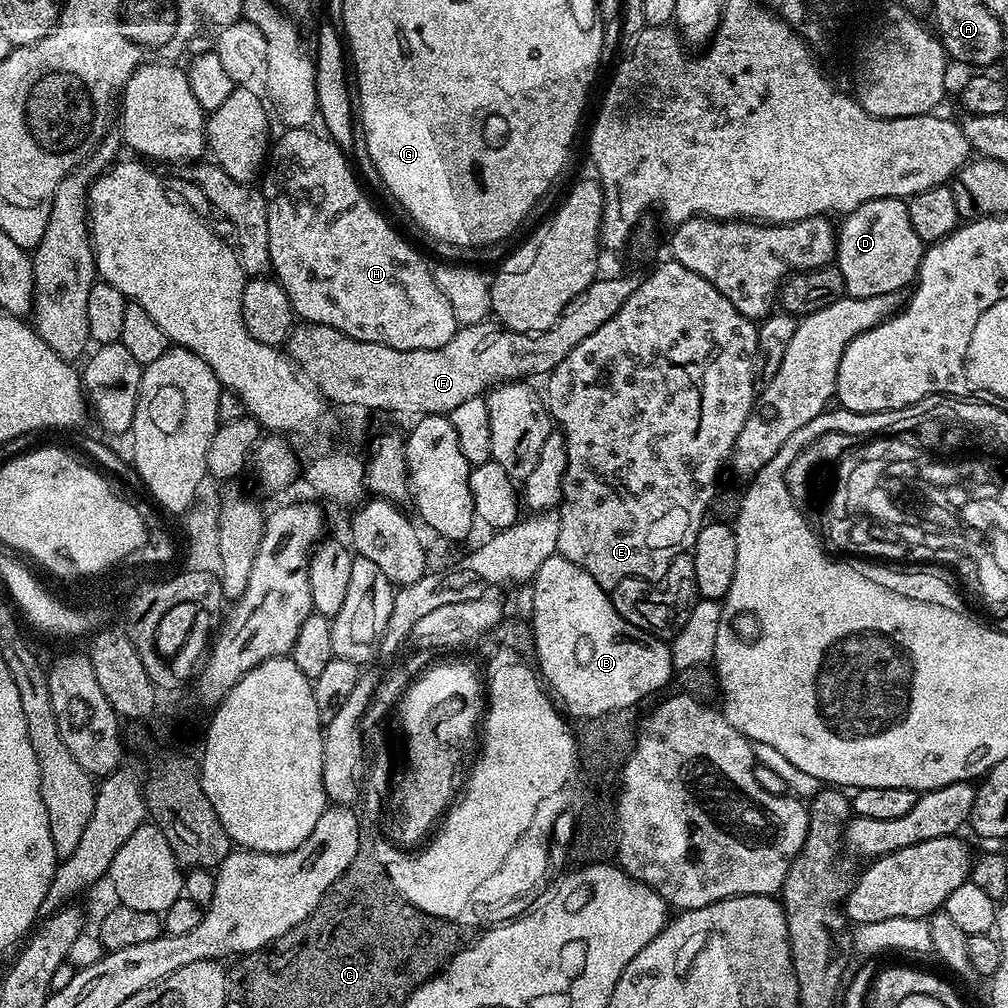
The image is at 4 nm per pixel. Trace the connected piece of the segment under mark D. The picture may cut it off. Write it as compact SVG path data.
M887 196L862 202L841 220L834 264L840 269L847 295L874 298L874 294L903 293L915 281L926 245L914 231L903 199Z

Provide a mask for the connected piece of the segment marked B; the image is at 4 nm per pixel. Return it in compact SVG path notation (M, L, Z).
M559 554L546 558L531 587L534 606L530 623L536 636L535 659L540 660L538 672L569 717L589 720L607 712L631 709L632 704L667 686L668 679L674 675L671 647L661 637L626 622L626 618L614 610L611 595L600 588L582 566L574 566L574 562Z

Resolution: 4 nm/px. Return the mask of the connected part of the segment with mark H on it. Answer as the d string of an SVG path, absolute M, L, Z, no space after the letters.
M311 127L306 128L284 128L281 136L275 137L270 148L270 159L262 172L262 191L264 201L268 203L268 225L270 234L270 262L274 279L280 283L282 290L292 303L292 311L301 321L310 323L324 323L333 327L334 330L345 332L350 338L360 339L362 342L384 343L396 350L434 350L435 347L445 346L458 329L454 310L450 310L450 302L446 302L442 290L434 286L432 268L427 264L394 229L388 225L388 220L372 205L372 200L360 189L352 168L348 165L349 157L340 149L333 140L326 137L319 137Z

